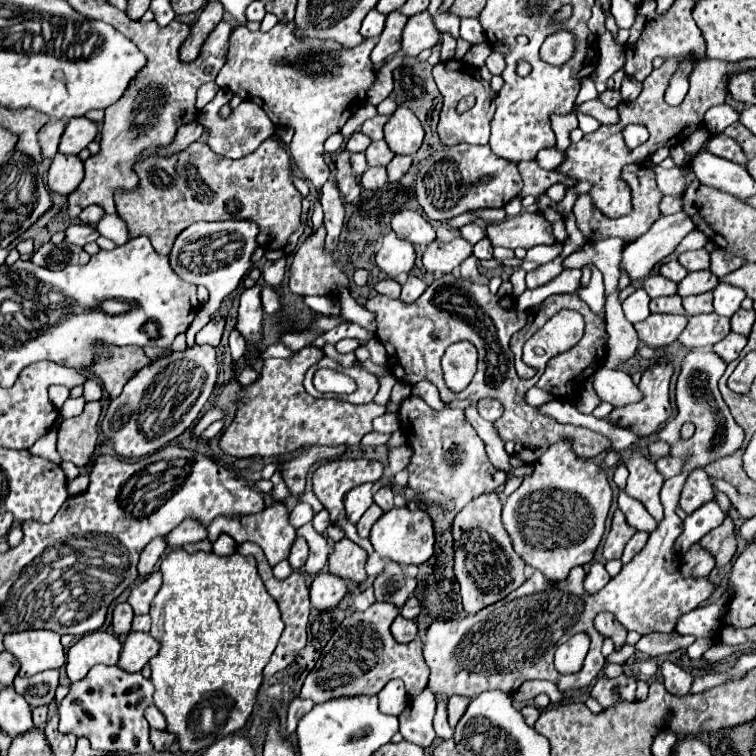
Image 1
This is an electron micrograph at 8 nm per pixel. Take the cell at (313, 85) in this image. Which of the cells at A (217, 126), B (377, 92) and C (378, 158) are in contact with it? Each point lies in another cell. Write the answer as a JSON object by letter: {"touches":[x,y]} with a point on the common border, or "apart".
{"A":{"touches":[262,109]},"B":{"touches":[371,85]},"C":"apart"}

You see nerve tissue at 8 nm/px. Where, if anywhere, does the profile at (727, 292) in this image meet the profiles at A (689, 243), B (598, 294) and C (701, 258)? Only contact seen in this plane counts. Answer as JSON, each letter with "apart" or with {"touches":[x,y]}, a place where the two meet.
{"A":"apart","B":"apart","C":"apart"}

